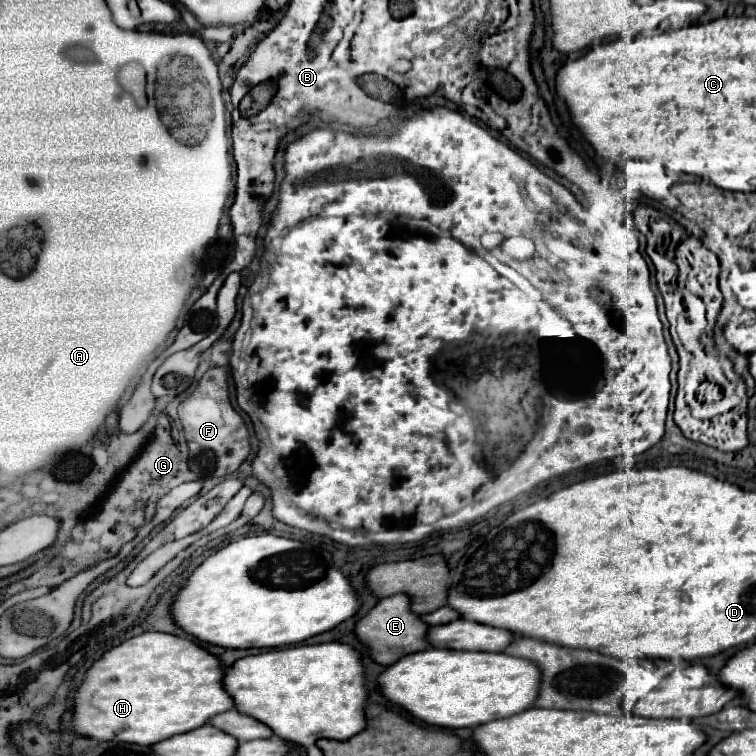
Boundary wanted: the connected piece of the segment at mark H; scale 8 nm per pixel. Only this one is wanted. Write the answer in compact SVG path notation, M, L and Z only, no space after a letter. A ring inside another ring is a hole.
M143 633L123 641L93 663L85 675L85 681L75 693L75 715L71 727L75 733L99 741L155 745L173 735L203 727L215 715L235 709L233 697L229 697L225 691L223 677L225 669L221 659L209 653L197 641L171 633Z

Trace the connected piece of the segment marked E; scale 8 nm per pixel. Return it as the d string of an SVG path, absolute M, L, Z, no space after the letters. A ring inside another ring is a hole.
M405 593L381 599L355 627L357 637L369 645L371 657L381 665L393 665L409 653L429 649L431 643L427 641L427 631L429 631L429 625L411 611L411 599Z

